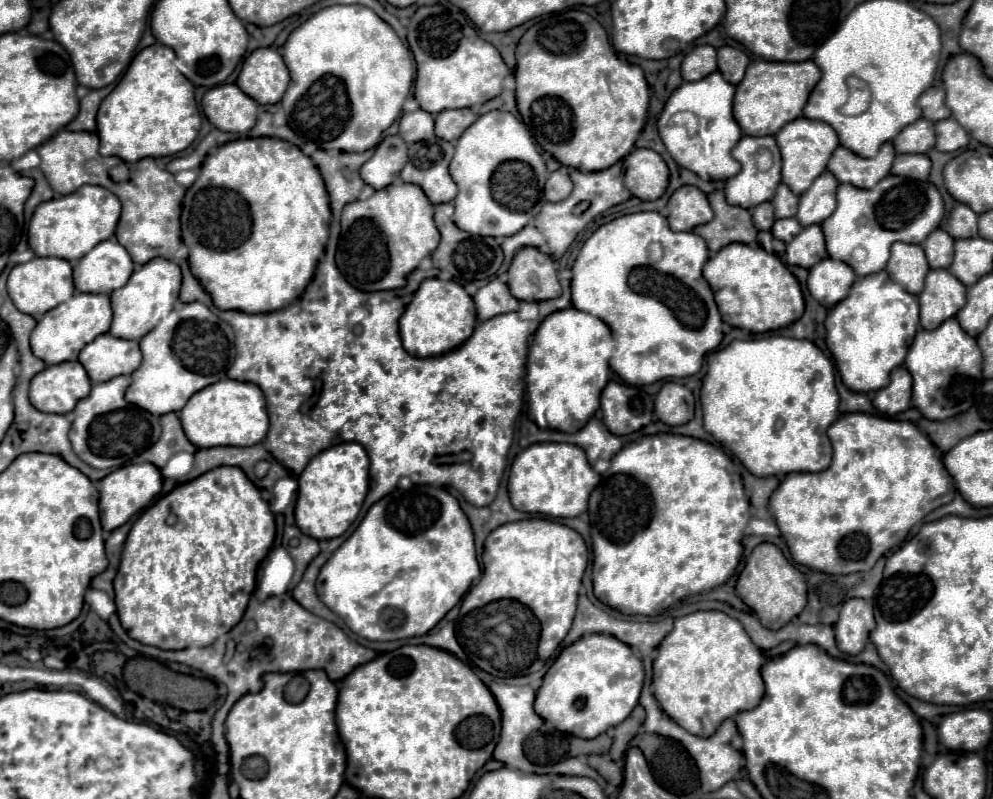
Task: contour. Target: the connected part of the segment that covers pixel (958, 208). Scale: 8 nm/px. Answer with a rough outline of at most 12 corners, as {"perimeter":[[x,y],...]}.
{"perimeter":[[955,205],[945,231],[953,239],[977,235],[977,213]]}

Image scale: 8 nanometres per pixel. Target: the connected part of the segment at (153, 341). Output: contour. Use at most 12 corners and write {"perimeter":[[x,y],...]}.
{"perimeter":[[179,305],[139,341],[129,403],[165,415],[227,377],[231,329]]}

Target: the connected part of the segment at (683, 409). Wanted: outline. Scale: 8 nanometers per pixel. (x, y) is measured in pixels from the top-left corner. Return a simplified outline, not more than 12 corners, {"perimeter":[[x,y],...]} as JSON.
{"perimeter":[[665,383],[655,397],[655,415],[667,425],[693,419],[693,393]]}

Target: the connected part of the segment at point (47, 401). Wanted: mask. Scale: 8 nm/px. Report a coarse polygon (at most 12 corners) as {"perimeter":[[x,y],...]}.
{"perimeter":[[79,361],[49,365],[29,387],[43,413],[69,413],[89,395]]}

